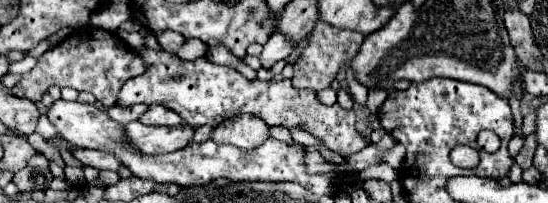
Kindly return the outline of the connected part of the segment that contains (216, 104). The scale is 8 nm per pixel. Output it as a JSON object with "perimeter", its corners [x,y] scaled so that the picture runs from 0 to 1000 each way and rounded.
{"perimeter":[[[270,227],[245,246],[266,315],[266,355],[237,384],[223,443],[215,453],[212,522],[234,532],[252,502],[263,512],[292,512],[321,552],[336,611],[343,621],[394,621],[398,601],[434,571],[434,562],[464,562],[478,581],[489,621],[518,621],[518,631],[558,631],[591,690],[591,709],[617,749],[624,778],[635,778],[672,719],[672,700],[650,650],[646,542],[631,552],[617,512],[591,522],[580,502],[577,453],[569,443],[540,443],[529,394],[511,404],[474,404],[449,394],[438,355],[416,325],[398,325],[383,305],[376,276],[358,296],[332,296],[299,246],[277,246]]]}

